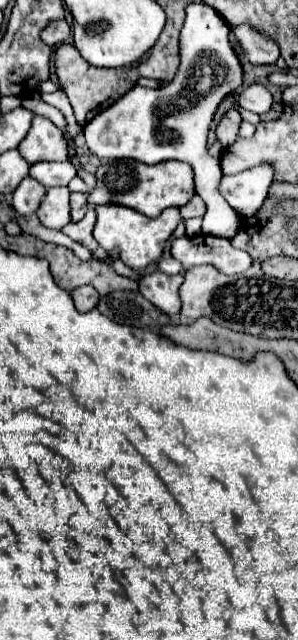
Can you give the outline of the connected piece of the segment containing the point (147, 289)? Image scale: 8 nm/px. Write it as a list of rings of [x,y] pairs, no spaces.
[[[157,270],[151,274],[145,274],[137,280],[139,292],[161,312],[165,312],[169,318],[177,316],[181,310],[181,300],[179,300],[179,286],[183,282],[183,274],[169,276],[169,274],[159,274]]]

